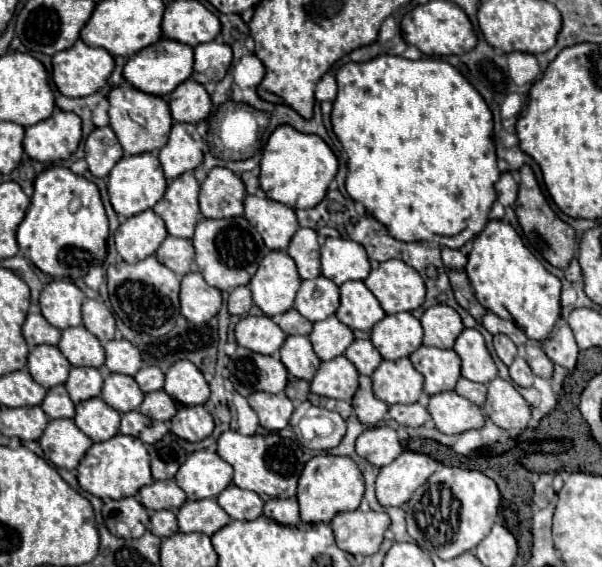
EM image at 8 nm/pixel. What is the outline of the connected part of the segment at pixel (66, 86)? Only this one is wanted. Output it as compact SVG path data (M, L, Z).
M77 39L73 47L53 55L53 59L51 59L51 67L53 67L51 77L53 77L55 87L65 97L85 97L85 95L91 95L91 93L95 93L97 89L101 89L105 85L107 77L113 71L113 65L115 65L113 57L105 49L89 47L81 39Z

